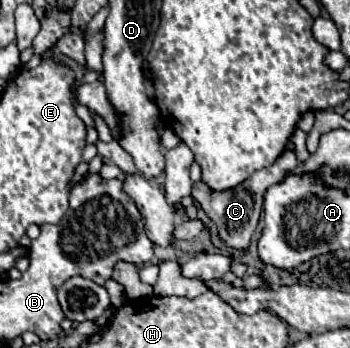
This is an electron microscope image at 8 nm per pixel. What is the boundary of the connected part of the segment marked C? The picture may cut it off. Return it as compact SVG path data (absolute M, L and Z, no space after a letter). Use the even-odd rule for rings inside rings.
M284 152L272 166L268 168L262 168L258 172L254 172L248 180L244 180L242 184L238 184L236 188L230 188L230 190L212 190L208 188L202 180L194 182L192 186L192 198L198 202L198 206L216 222L218 226L218 234L220 238L230 246L230 248L248 248L250 244L250 236L252 232L256 230L256 224L258 224L258 218L260 218L260 212L262 212L262 198L264 198L264 192L274 186L276 182L280 182L284 178L284 174L296 166L300 166L302 162L298 162L296 154L294 152Z

